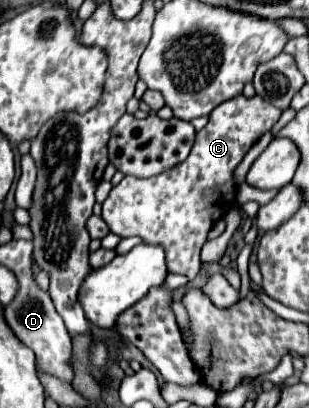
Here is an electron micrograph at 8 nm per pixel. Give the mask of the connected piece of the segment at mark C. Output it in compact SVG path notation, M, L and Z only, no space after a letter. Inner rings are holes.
M236 95L220 103L210 113L208 125L196 133L188 159L154 177L138 179L126 175L102 203L102 219L118 237L136 235L144 243L164 245L170 273L180 273L193 280L201 269L200 252L208 232L236 203L234 169L252 145L272 129L280 115L282 109L260 95L250 99ZM158 225L162 225L162 235L156 237Z

